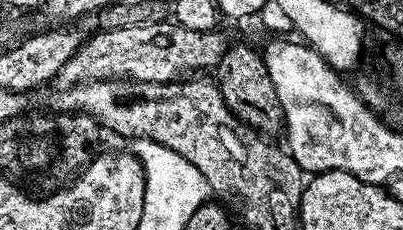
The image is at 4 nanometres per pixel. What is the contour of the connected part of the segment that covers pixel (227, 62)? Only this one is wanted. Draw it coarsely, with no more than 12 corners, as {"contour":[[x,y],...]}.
{"contour":[[229,45],[214,67],[226,108],[265,136],[284,113],[259,49]]}

